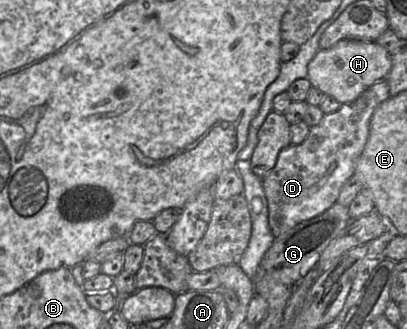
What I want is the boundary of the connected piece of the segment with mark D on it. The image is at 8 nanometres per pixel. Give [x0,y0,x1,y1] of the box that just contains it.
[262,81,389,238]

